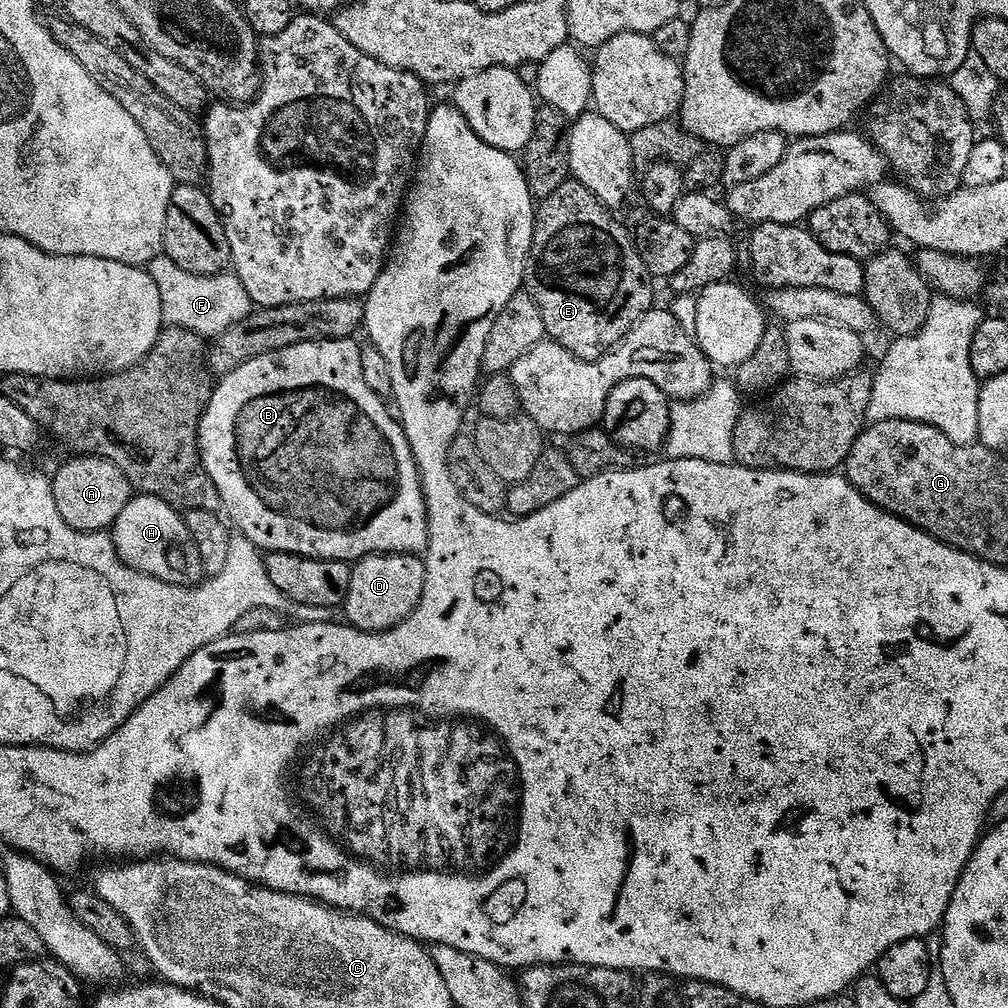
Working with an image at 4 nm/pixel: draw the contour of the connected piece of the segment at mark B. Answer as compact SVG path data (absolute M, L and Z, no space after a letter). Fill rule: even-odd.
M352 338L310 340L307 344L295 344L277 352L262 354L238 366L238 370L215 385L212 401L208 403L208 411L200 423L200 460L218 490L223 511L228 511L227 519L240 527L237 528L239 535L265 553L288 552L291 556L307 556L309 560L359 562L365 556L378 556L386 552L424 554L428 551L428 502L420 481L420 467L416 465L403 423L393 413L393 417L388 413L379 394L367 384L364 356L356 342Z

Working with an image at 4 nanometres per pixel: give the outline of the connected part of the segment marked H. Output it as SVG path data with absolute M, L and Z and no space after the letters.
M133 495L132 501L122 510L122 514L110 529L110 535L116 553L122 563L135 572L141 572L147 576L158 578L167 584L176 584L180 588L191 588L199 585L205 579L204 563L202 554L198 554L198 546L186 526L184 516L177 509L157 496Z

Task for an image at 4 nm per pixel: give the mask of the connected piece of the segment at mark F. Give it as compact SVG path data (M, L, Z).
M161 254L148 265L148 271L154 278L155 285L162 297L163 318L165 325L174 330L194 333L204 340L214 340L234 324L246 319L252 312L252 303L239 276L232 272L221 273L217 276L202 276L186 271L176 265L174 260Z

